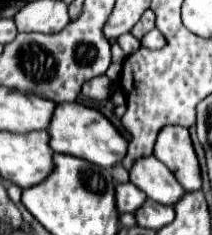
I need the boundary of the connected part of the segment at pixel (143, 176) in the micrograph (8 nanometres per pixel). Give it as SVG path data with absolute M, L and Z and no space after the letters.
M154 155L134 161L130 169L130 183L142 189L152 201L164 205L174 205L186 193L170 169L166 169L166 165L162 165Z

